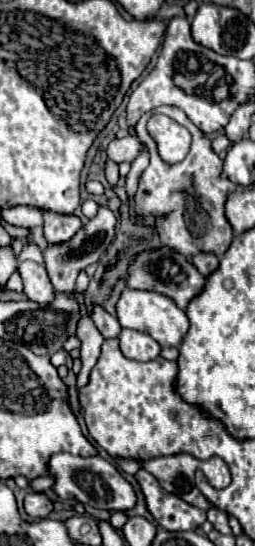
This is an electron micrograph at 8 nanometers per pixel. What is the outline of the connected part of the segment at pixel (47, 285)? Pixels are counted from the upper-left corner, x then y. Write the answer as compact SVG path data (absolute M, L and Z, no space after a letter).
M21 261L17 267L21 281L23 281L23 293L35 301L35 303L51 303L55 293L53 285L45 273L45 267L35 261Z

